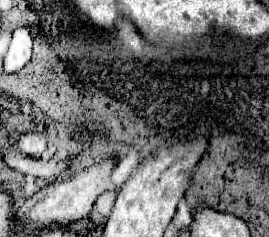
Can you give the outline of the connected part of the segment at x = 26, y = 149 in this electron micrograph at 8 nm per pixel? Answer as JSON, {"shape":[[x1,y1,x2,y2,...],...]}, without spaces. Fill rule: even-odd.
{"shape":[[29,131,29,133,23,133,21,139,17,141,17,147,21,153,29,155,29,157,39,157,43,151,45,151,45,135,43,133,35,133,35,131]]}

